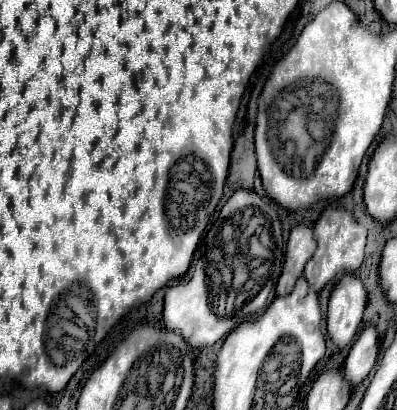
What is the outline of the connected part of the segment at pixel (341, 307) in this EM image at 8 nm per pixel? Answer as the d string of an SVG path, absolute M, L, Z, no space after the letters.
M343 276L333 288L327 310L327 332L337 348L345 348L353 340L363 318L365 302L365 286L355 276Z

